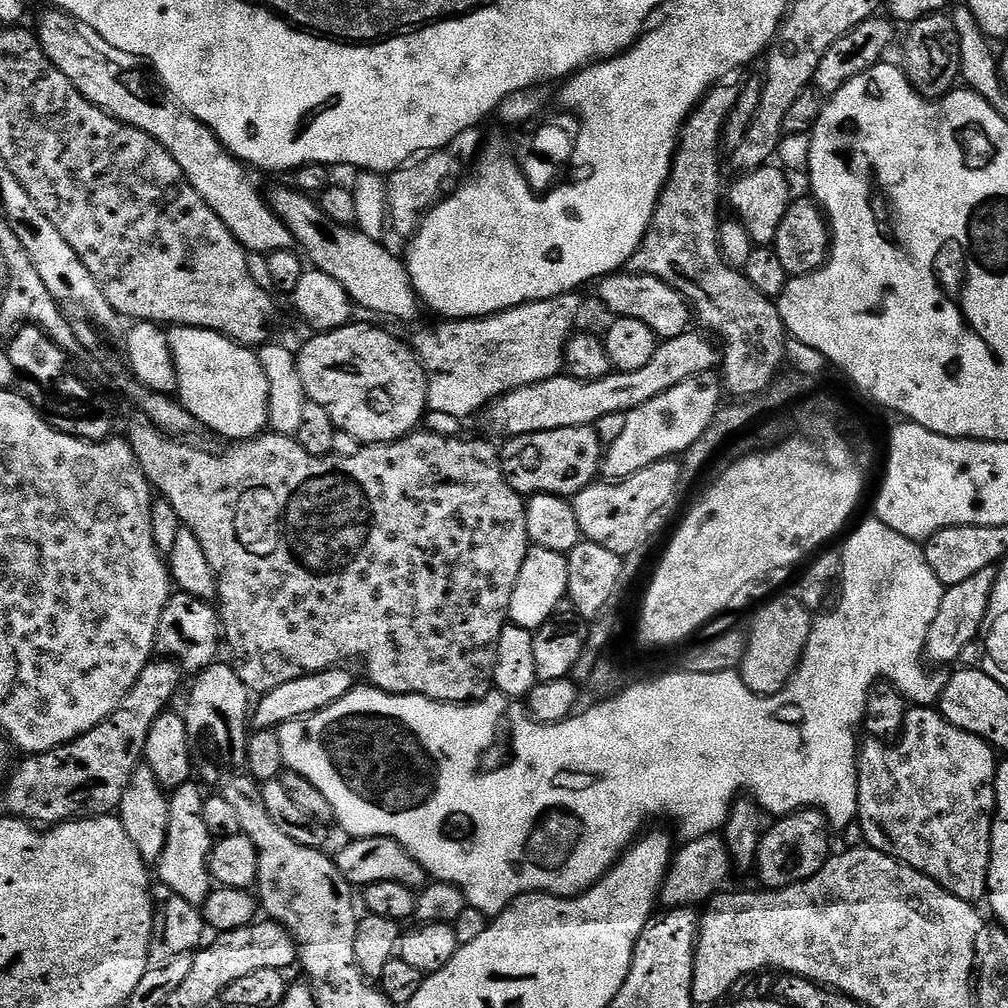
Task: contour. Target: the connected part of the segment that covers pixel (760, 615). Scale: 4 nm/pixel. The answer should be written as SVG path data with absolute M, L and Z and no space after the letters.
M799 595L776 596L764 604L752 620L752 632L747 633L748 649L739 666L739 674L746 686L759 696L773 696L788 685L788 679L796 672L806 642L812 633L813 613Z

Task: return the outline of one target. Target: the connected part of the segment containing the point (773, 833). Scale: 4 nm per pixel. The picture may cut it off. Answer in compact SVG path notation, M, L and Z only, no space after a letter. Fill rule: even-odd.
M802 808L799 812L792 812L788 816L781 816L769 827L764 837L760 840L758 854L756 855L755 875L760 875L760 880L765 889L789 888L795 884L801 884L822 870L822 866L829 858L828 832L830 825L824 813L814 808Z

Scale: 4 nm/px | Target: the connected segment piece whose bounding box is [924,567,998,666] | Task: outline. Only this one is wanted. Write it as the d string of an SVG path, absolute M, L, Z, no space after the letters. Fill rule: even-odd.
M995 567L978 570L974 578L966 578L966 582L958 582L958 586L945 591L942 606L930 626L930 634L926 634L924 655L931 663L932 660L936 663L933 665L944 666L940 664L952 664L955 660L959 661L964 655L966 646L977 643L984 626L986 610L990 606L990 594L994 590L997 575Z

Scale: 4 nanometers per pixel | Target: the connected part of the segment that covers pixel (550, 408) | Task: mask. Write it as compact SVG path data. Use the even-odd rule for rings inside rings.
M689 330L678 334L678 338L657 343L654 358L650 358L642 370L614 370L606 378L598 378L598 382L582 382L573 376L561 374L537 384L516 388L488 405L483 413L484 424L494 435L511 438L538 434L542 430L562 430L562 426L595 426L598 418L606 418L606 414L633 412L638 406L650 402L650 398L666 394L666 390L678 386L678 382L709 375L712 367L721 363L722 356L717 345L715 348L703 331L696 331Z

